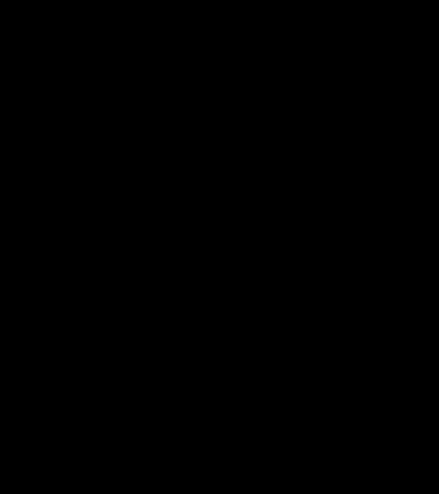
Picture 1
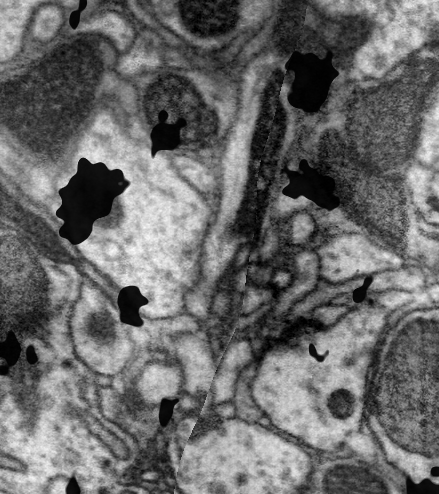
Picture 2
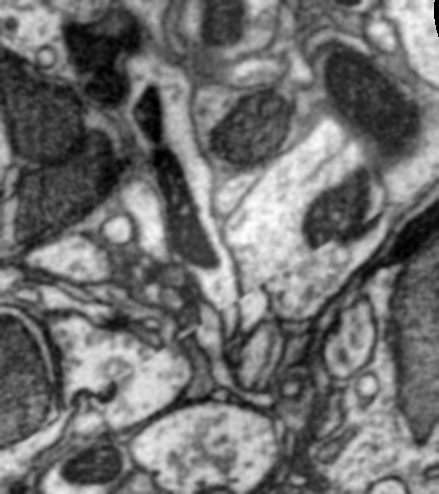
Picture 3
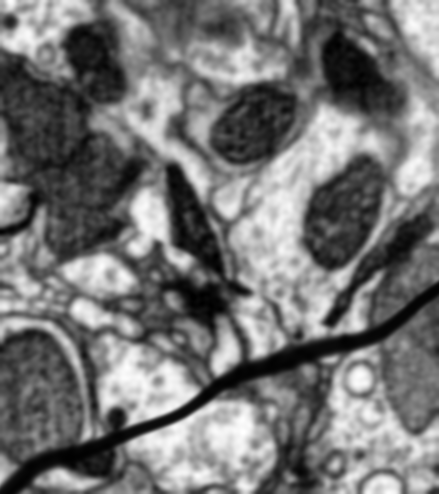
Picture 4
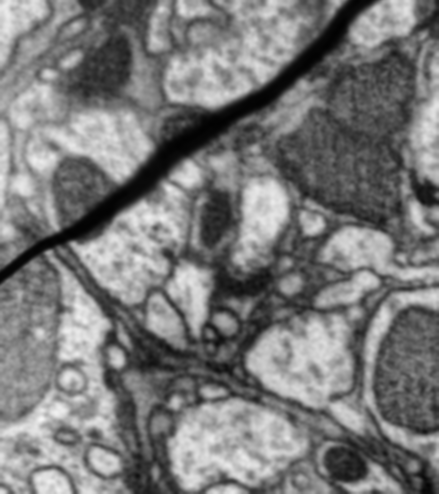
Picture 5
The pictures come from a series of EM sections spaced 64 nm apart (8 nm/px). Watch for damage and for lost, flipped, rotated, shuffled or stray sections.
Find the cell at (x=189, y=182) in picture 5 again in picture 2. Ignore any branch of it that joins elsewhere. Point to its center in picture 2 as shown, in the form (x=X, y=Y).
(x=204, y=180)

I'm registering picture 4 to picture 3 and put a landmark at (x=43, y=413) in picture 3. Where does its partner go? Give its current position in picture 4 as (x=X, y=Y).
(x=77, y=431)

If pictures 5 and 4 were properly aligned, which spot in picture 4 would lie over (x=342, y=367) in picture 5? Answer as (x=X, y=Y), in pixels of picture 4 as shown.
(x=110, y=396)

